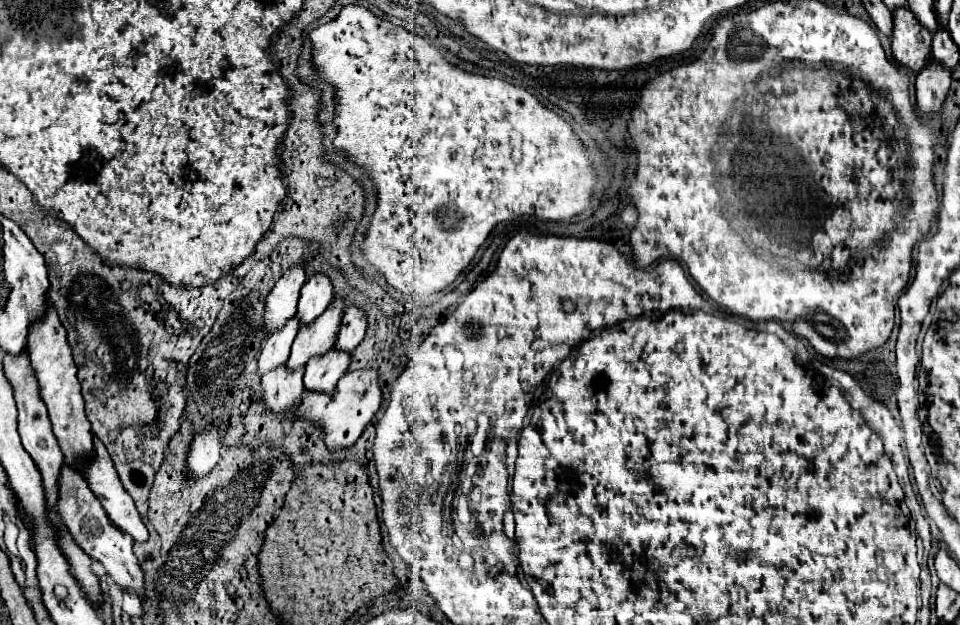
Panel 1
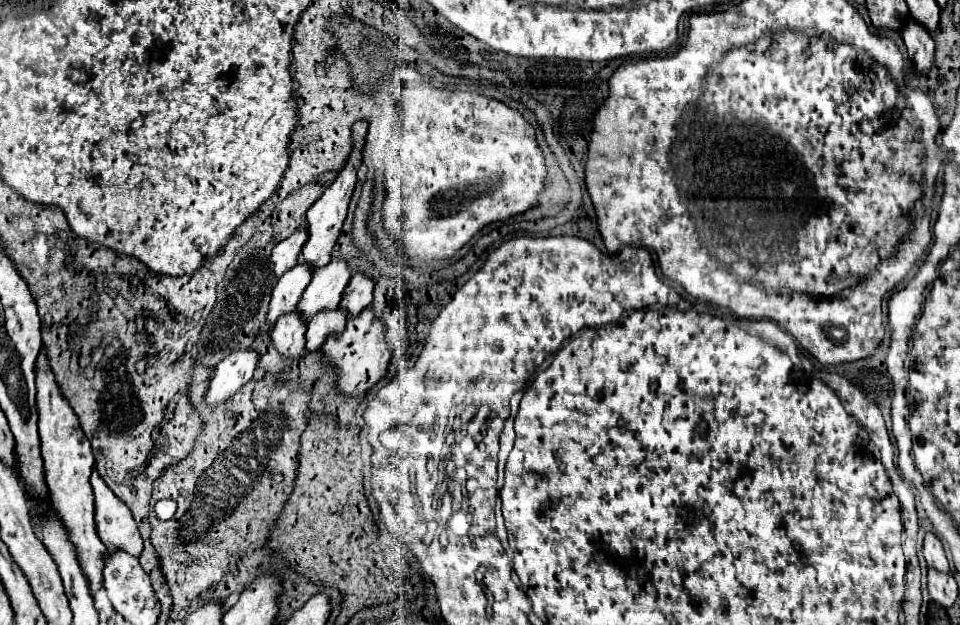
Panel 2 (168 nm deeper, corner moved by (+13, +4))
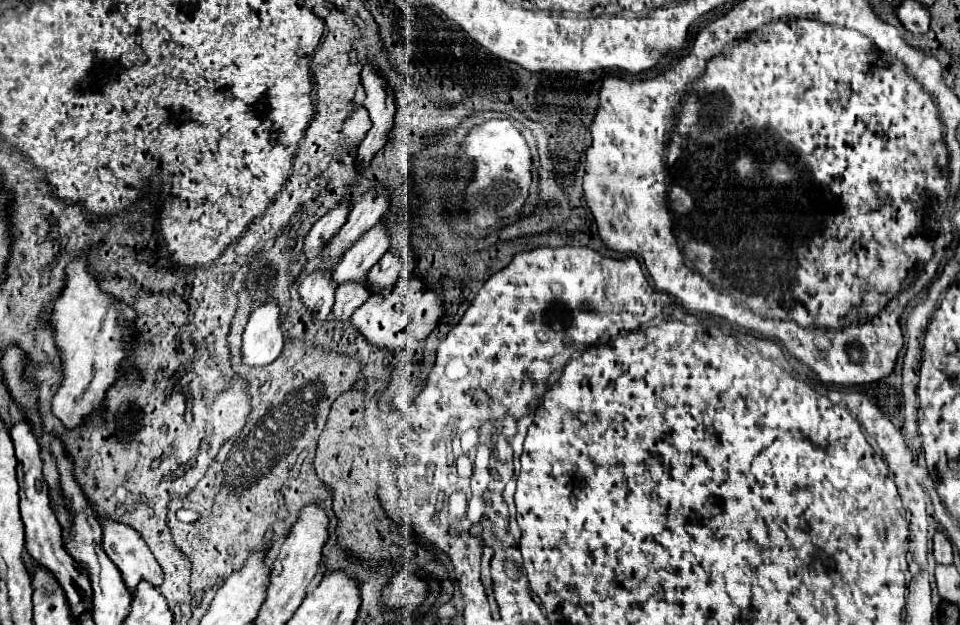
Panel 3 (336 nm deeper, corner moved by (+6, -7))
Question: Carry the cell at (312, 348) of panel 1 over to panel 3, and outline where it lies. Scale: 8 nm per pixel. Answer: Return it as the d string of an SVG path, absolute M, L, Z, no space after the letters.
M381 223L363 233L333 269L333 281L337 283L337 287L343 283L365 279L369 269L387 253L389 245L391 243L387 229Z

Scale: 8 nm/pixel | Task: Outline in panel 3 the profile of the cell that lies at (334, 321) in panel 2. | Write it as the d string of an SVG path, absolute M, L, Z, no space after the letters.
M351 283L351 285L341 285L335 293L335 305L333 305L333 319L335 321L347 321L361 303L369 299L365 283Z

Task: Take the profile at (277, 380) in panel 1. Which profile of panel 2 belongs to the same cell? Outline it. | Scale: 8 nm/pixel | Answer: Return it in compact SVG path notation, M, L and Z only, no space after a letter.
M296 308L288 314L282 314L270 332L276 350L282 354L286 362L290 362L294 356L302 356L306 346L306 318Z

